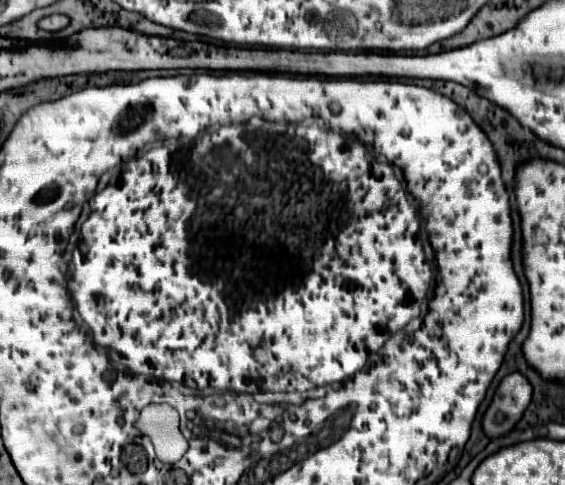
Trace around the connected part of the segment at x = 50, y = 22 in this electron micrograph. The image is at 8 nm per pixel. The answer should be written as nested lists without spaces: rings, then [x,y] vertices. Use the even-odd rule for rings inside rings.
[[[47,16],[47,18],[41,18],[39,20],[39,28],[41,30],[49,30],[49,32],[57,32],[61,28],[65,28],[69,24],[69,18],[67,16]]]

